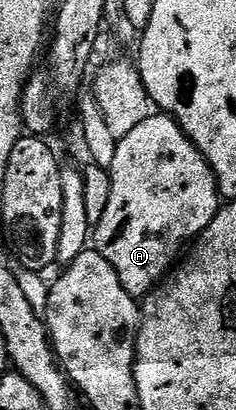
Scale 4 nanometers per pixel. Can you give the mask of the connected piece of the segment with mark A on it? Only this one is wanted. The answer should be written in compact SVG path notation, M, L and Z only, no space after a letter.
M151 114L144 122L140 122L140 126L136 126L136 130L132 130L132 134L121 137L108 171L111 178L111 194L108 196L103 217L93 229L92 244L109 262L112 270L116 270L120 286L124 286L130 296L145 298L171 271L172 265L179 259L178 251L197 240L198 235L218 213L218 183L213 170L210 169L210 163L187 138L178 121L165 114Z

